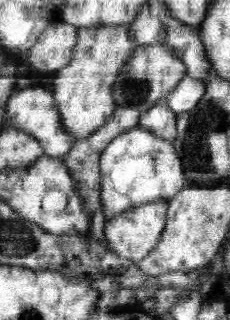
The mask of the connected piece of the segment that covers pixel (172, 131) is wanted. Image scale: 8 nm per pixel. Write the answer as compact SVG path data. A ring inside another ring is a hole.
M162 100L141 113L138 125L174 144L177 136L177 116L166 100Z

